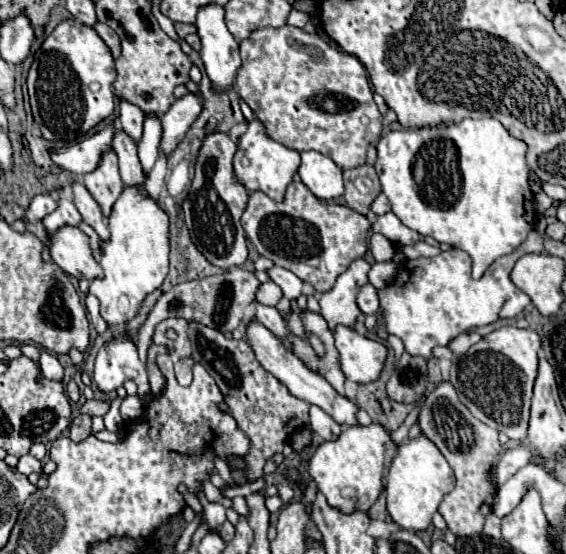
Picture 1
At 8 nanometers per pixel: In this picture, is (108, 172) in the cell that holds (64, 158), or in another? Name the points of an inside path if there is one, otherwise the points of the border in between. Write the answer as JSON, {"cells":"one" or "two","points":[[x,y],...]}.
{"cells":"two","points":[[81,179],[86,174],[89,174],[90,172],[96,170],[96,168],[100,165],[101,155],[104,155],[105,151],[113,149]]}

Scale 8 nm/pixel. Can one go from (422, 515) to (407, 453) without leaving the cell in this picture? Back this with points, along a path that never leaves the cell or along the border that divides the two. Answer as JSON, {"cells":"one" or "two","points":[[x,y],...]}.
{"cells":"one","points":[[414,501]]}

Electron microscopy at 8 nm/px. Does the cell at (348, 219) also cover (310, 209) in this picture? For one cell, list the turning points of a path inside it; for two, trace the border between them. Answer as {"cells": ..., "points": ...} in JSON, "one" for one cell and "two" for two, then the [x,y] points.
{"cells":"one","points":[[348,223]]}

